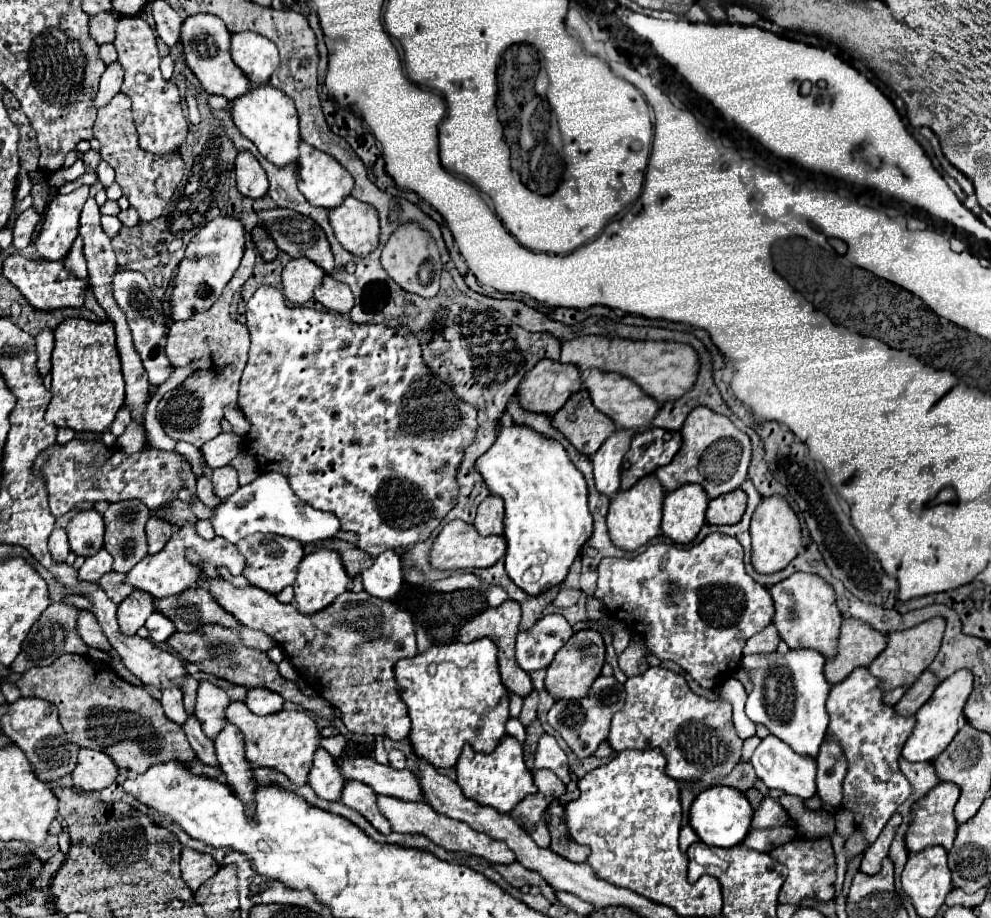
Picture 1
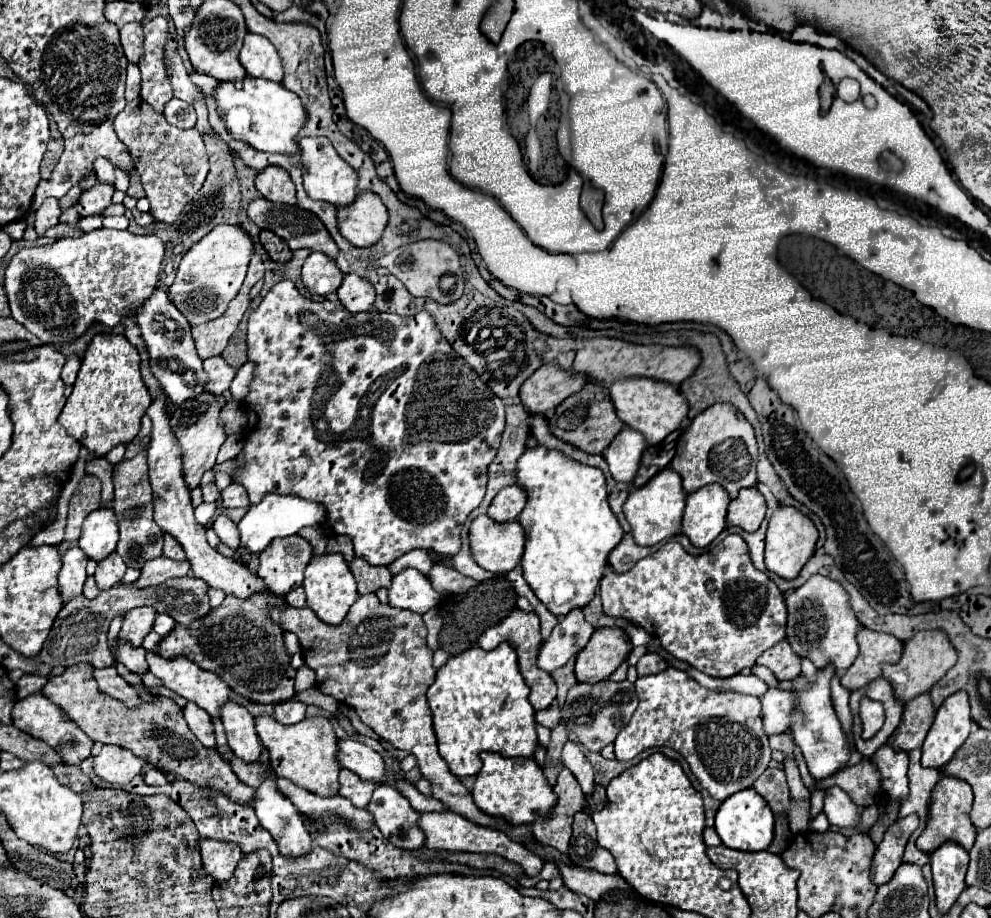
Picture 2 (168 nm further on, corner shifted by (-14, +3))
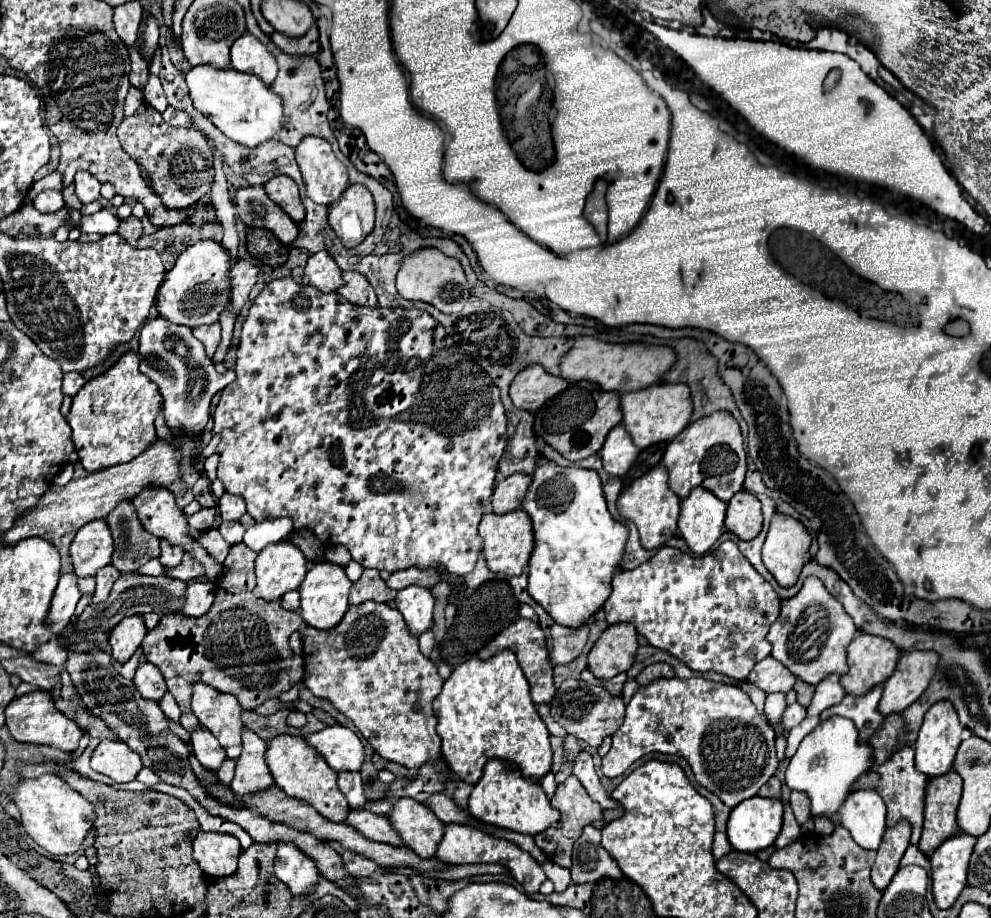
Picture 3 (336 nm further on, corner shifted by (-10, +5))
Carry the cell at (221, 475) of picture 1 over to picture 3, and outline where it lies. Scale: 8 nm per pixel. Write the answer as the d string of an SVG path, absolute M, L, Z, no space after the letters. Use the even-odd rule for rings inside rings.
M223 494L219 498L219 512L221 518L227 522L237 522L243 514L245 514L245 502L239 496L231 496L231 494Z

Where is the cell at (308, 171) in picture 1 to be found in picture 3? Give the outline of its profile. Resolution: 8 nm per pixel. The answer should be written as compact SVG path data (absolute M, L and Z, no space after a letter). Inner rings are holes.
M307 136L295 148L295 156L311 200L323 206L337 202L347 188L347 168L335 158L331 144L323 138Z

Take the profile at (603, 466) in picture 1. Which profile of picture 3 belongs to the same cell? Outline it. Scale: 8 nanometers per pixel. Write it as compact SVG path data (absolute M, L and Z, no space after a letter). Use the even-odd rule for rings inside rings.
M617 424L605 438L605 444L601 448L601 460L603 468L613 476L625 476L631 464L635 462L639 450L633 444L631 436L623 428L623 424Z

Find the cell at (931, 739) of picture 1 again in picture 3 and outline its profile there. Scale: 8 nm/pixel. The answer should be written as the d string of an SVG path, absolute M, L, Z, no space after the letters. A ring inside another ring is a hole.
M947 700L933 704L927 710L925 720L921 724L921 730L919 730L919 736L915 740L915 768L921 774L925 774L927 778L935 778L935 776L949 772L951 766L953 766L953 760L955 760L959 742L961 742L961 732L963 732L963 726L957 718L953 704L947 702Z

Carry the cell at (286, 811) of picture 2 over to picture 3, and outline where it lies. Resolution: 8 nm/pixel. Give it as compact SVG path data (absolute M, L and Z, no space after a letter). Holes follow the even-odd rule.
M279 842L277 844L277 858L275 858L275 876L295 894L295 896L309 896L317 890L319 872L315 862L307 858L299 848L293 844Z

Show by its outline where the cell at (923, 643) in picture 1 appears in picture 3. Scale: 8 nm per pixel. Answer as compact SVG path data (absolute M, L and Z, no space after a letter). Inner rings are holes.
M903 652L893 676L883 684L883 698L877 710L889 716L911 706L929 686L937 660L935 652Z

